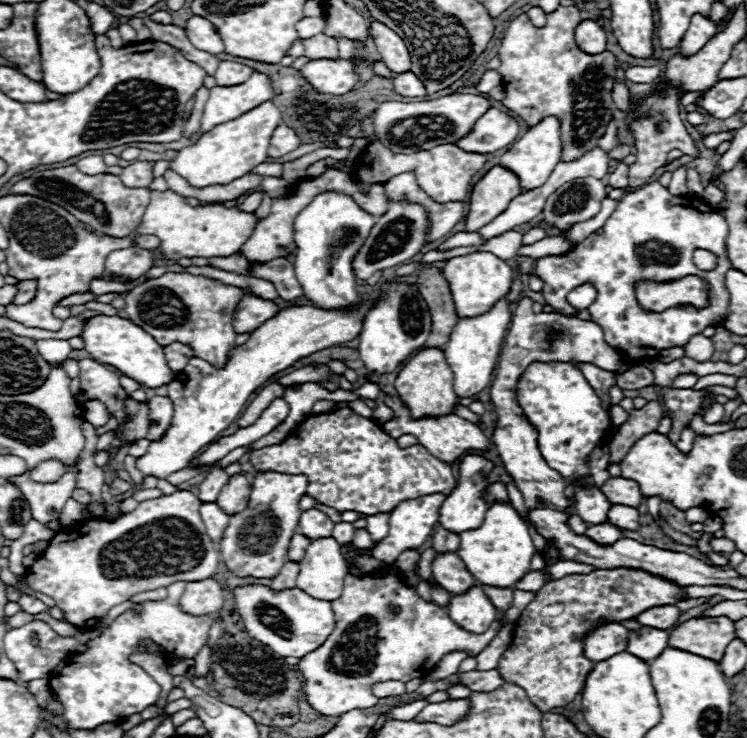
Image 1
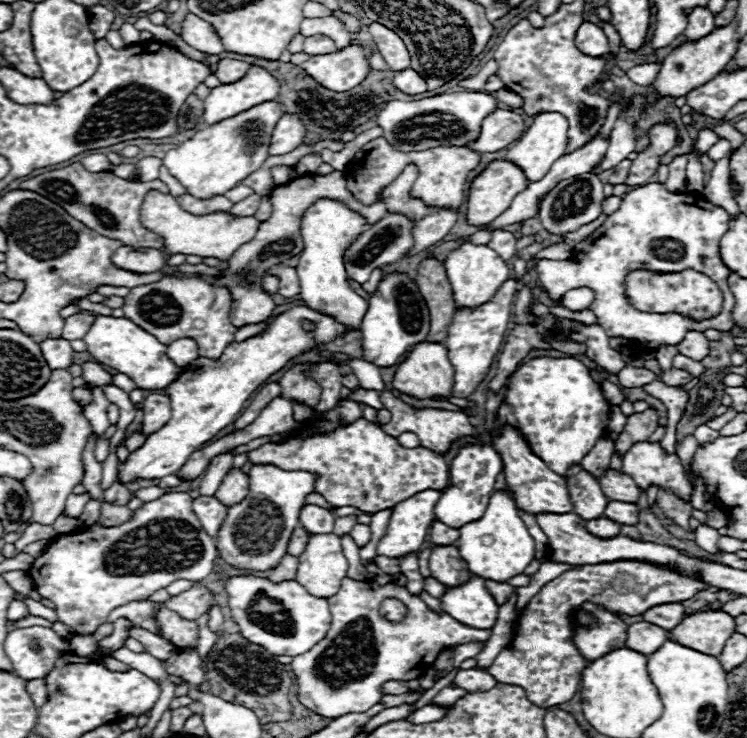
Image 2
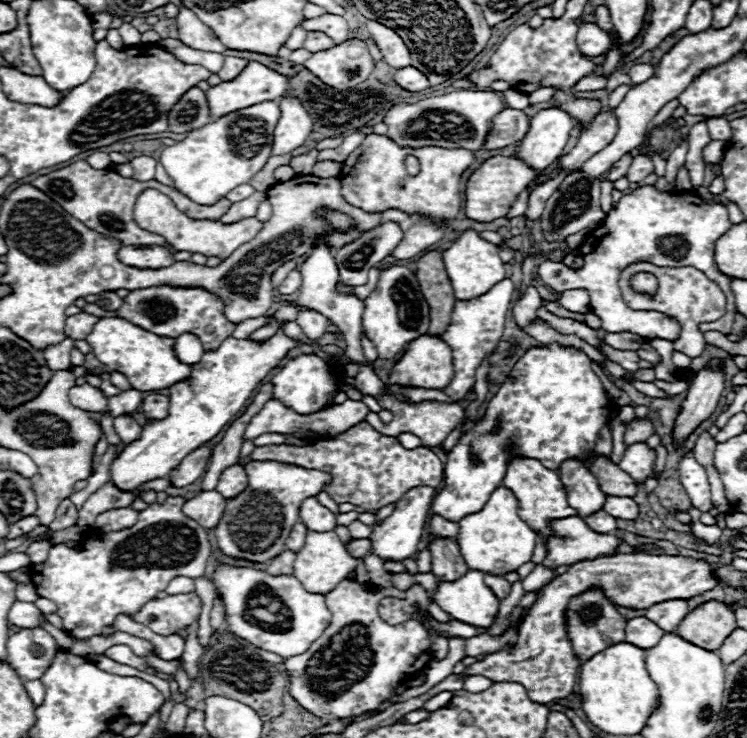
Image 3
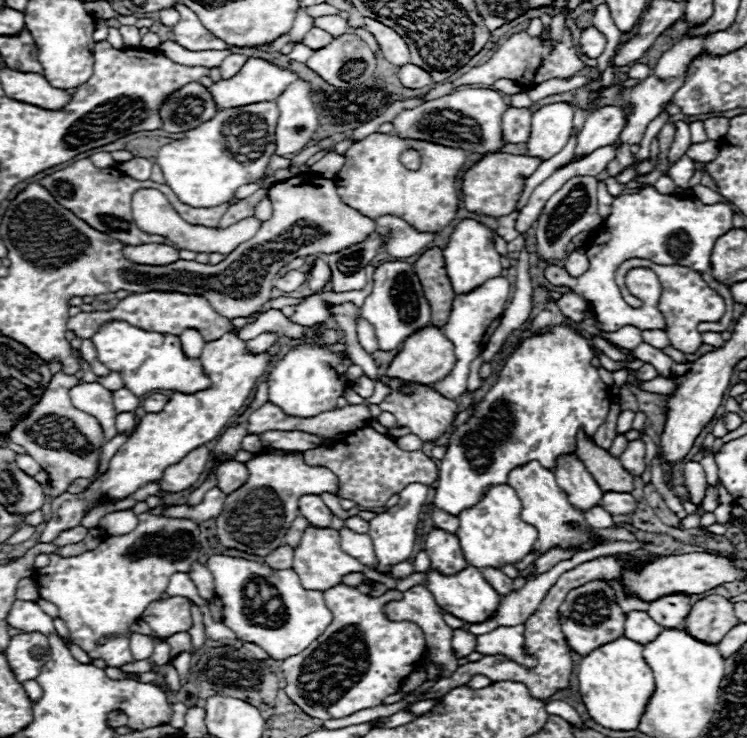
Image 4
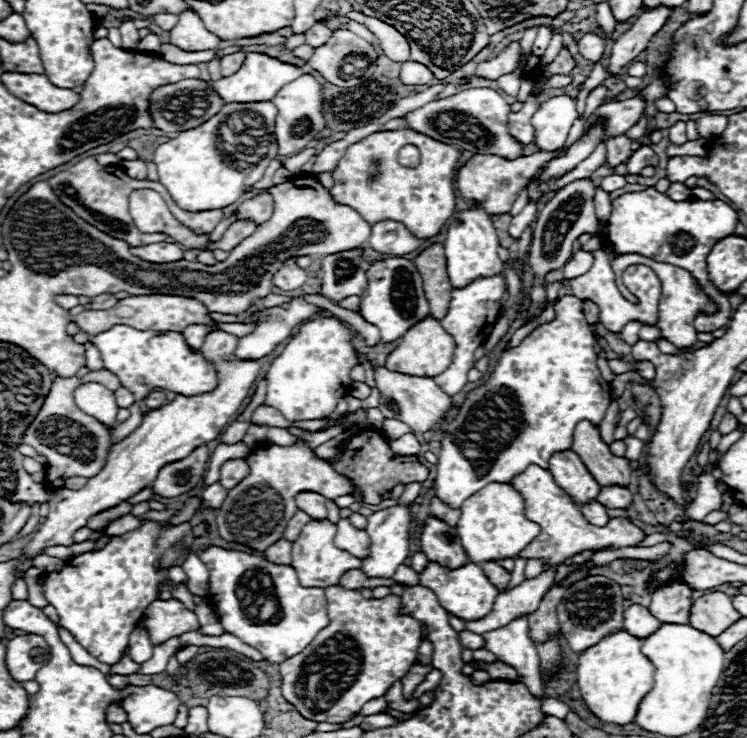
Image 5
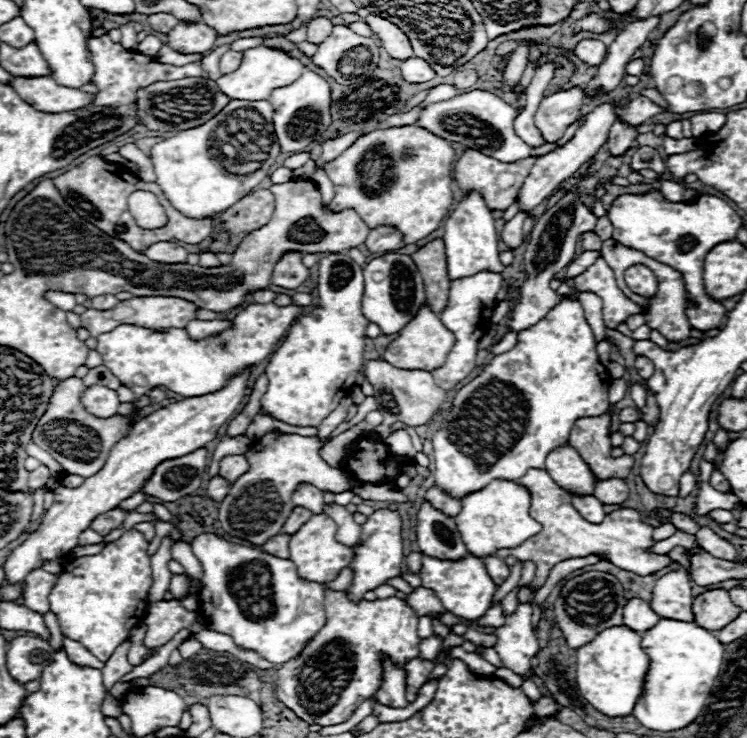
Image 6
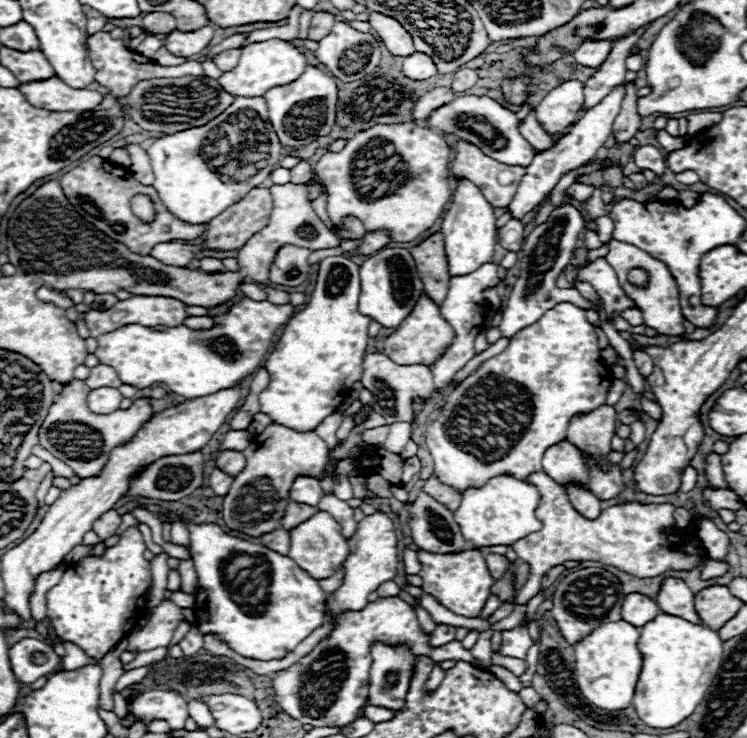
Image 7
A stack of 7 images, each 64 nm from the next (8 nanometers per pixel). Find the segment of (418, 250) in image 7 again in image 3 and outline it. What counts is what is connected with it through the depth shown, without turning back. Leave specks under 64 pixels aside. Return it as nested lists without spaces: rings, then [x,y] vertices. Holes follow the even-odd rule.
[[[436,250],[424,254],[416,262],[416,278],[418,278],[420,290],[430,306],[432,328],[428,334],[442,336],[450,322],[450,314],[452,314],[454,302],[456,302],[450,278],[446,276],[446,270],[444,270],[442,254],[438,254]]]

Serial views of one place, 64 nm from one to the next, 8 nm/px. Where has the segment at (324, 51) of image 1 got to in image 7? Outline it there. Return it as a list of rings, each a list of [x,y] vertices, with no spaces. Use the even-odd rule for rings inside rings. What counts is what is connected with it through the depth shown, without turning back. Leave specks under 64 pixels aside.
[[[314,12],[314,18],[312,18],[310,30],[308,30],[308,38],[316,40],[316,42],[322,40],[332,30],[332,24],[334,24],[334,16],[330,12]]]

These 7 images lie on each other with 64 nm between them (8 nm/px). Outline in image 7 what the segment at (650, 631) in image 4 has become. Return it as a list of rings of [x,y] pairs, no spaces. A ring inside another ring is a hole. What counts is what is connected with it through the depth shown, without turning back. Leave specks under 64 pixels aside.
[[[632,592],[624,598],[622,604],[622,618],[634,626],[644,626],[646,622],[650,622],[656,614],[660,612],[660,608],[656,606],[656,602],[640,592]]]

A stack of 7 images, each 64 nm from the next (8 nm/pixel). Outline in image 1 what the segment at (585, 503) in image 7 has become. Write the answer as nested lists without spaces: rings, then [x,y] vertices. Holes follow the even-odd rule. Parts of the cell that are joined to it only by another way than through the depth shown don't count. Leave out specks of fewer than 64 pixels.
[[[610,522],[588,524],[586,526],[586,536],[592,538],[594,542],[598,542],[598,544],[614,544],[616,540],[622,538],[622,530],[616,528],[614,524],[610,524]]]

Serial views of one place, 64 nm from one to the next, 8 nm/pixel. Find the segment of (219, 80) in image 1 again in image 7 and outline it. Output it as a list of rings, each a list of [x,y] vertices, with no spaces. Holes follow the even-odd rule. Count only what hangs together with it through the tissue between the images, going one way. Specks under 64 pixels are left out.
[[[226,50],[226,52],[220,52],[214,56],[214,64],[222,72],[228,72],[238,64],[238,58],[240,58],[240,50]]]

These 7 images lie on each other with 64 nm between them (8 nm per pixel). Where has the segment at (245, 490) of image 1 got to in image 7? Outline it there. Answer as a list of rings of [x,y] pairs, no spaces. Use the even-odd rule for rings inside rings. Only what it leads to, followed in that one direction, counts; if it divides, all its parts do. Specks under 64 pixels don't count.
[[[224,450],[224,452],[218,456],[216,466],[218,466],[222,472],[226,472],[226,474],[236,476],[236,474],[240,474],[240,470],[246,466],[246,458],[244,458],[242,452],[238,452],[238,450]]]

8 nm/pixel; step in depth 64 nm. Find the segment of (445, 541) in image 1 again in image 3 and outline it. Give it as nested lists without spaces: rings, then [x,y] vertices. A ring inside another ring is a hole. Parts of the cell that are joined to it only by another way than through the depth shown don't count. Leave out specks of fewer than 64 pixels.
[[[432,514],[430,530],[434,536],[440,536],[440,538],[456,538],[458,536],[458,522],[450,522],[450,520],[440,518],[438,514]]]

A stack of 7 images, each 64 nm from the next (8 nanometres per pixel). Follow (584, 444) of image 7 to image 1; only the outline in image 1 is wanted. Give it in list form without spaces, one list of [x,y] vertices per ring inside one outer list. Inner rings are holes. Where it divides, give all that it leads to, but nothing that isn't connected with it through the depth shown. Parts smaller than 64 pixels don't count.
[[[622,476],[608,478],[602,484],[602,492],[606,494],[606,498],[612,504],[624,504],[624,506],[638,508],[640,506],[640,500],[642,500],[642,492],[640,492],[638,484],[634,480],[622,478]]]

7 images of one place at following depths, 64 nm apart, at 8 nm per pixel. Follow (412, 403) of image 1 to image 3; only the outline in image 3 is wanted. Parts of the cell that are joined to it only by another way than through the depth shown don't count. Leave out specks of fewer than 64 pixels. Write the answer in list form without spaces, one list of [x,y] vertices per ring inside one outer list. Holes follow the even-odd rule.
[[[418,336],[412,340],[390,372],[390,384],[444,388],[454,376],[450,346],[440,336]]]

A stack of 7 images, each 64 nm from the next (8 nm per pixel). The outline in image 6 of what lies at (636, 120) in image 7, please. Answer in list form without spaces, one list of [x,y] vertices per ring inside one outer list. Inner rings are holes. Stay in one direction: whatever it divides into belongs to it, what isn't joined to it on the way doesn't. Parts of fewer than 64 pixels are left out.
[[[616,120],[614,126],[610,128],[610,134],[608,134],[608,146],[610,146],[612,156],[620,156],[628,148],[632,148],[632,142],[636,136],[638,136],[636,126],[628,126],[622,120]]]

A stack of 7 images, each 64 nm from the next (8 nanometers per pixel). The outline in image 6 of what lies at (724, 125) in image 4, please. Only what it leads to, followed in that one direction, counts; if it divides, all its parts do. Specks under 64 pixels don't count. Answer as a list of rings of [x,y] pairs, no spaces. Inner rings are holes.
[[[704,112],[690,118],[691,131],[696,138],[700,138],[706,132],[717,132],[724,126],[724,122],[726,122],[726,116],[718,112]]]

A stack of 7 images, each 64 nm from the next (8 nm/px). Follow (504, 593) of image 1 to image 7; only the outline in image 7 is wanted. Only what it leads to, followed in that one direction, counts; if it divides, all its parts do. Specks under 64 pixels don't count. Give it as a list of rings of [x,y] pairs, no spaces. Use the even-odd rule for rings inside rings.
[[[486,554],[486,564],[488,564],[490,574],[498,580],[498,578],[502,578],[502,574],[508,568],[508,558],[500,556],[500,554]]]

